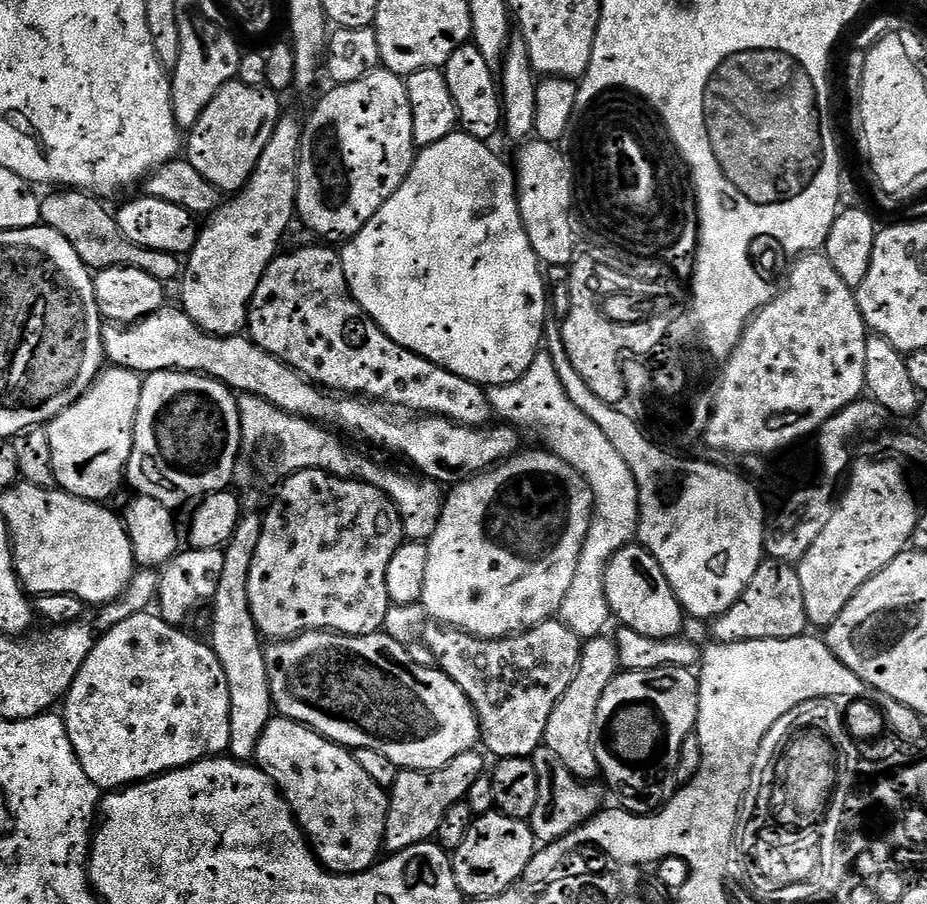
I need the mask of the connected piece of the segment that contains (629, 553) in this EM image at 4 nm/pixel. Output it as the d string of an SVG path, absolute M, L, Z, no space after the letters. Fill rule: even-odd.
M631 542L618 549L604 565L603 583L609 613L615 619L617 616L623 627L638 630L638 634L646 634L646 638L655 640L676 640L679 637L686 613L647 548Z

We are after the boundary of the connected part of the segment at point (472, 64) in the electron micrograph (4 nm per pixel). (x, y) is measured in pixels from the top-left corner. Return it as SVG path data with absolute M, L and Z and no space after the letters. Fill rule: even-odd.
M472 42L466 43L450 54L450 62L444 64L442 71L454 97L454 106L458 106L459 127L476 140L492 142L496 135L499 137L504 123L500 86L493 65L482 56L482 51Z

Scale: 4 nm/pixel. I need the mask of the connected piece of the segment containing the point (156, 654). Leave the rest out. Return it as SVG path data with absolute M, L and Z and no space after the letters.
M155 611L139 612L122 622L118 622L99 637L97 644L93 643L88 650L86 662L78 670L67 696L62 701L62 719L66 726L66 734L72 743L74 754L90 782L94 782L101 790L119 790L130 784L138 784L141 780L150 780L164 772L173 772L176 768L184 768L199 760L219 757L228 752L230 742L230 690L227 688L226 674L222 663L208 642L195 640L184 633L183 627L168 624Z

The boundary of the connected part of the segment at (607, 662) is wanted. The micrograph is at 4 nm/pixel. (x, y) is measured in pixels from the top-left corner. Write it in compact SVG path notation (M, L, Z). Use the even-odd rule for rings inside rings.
M601 634L581 643L578 668L570 686L566 686L566 694L558 698L558 706L554 706L554 714L550 714L550 722L546 722L543 743L543 747L549 748L563 762L566 770L574 774L574 778L592 782L600 776L600 767L592 749L592 723L606 686L610 686L620 671L620 659L611 635Z

